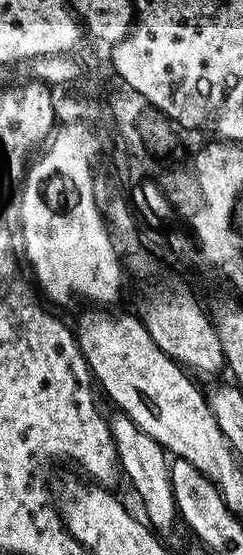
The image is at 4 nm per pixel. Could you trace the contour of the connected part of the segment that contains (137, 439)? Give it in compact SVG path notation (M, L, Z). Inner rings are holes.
M115 412L114 415L109 418L109 423L117 447L119 468L123 476L130 480L131 487L138 492L138 497L146 508L145 520L150 528L159 535L170 533L174 524L179 524L180 518L172 491L168 454L160 447L160 443L156 443L156 439L152 439L152 435L144 435L144 431L140 431L140 427L136 427L136 423L132 423L122 412Z

